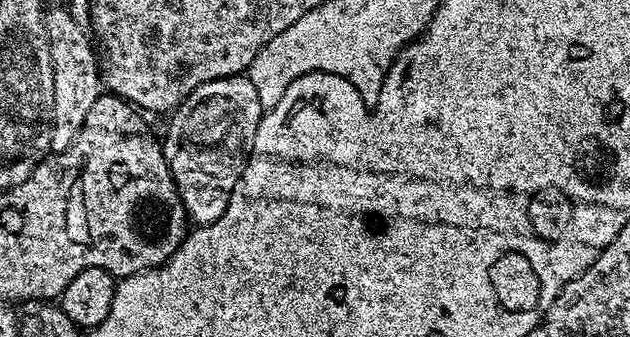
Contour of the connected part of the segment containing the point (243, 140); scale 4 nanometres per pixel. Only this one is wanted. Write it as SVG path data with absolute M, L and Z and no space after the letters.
M218 77L212 81L203 81L190 90L179 106L170 114L171 122L167 125L167 138L161 144L167 165L171 169L179 169L179 145L191 153L191 197L189 197L188 218L196 226L211 225L227 211L231 192L251 152L251 144L257 135L257 127L261 123L265 110L261 107L261 99L257 99L257 91L250 77Z

